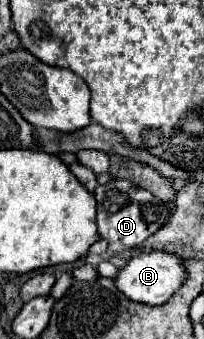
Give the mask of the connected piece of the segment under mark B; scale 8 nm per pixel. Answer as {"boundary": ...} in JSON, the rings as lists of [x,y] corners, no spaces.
{"boundary":[[[153,250],[153,252],[141,252],[135,254],[125,268],[121,268],[121,272],[115,278],[117,288],[127,294],[131,300],[135,302],[143,302],[143,304],[165,304],[187,280],[187,270],[183,266],[183,258],[179,258],[177,254],[171,252],[163,252],[163,250]]]}

